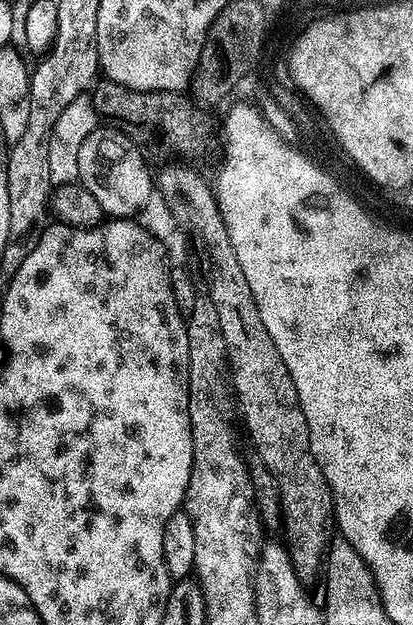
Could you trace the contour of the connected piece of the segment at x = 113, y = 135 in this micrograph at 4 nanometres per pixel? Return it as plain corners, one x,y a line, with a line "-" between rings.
102,126
97,129
97,131
94,131
86,137
84,141
84,146
80,149
80,172
78,176
78,180
82,183
84,187
86,187
87,190
90,191
92,194
92,198
96,198
96,202
100,202
100,206
102,207
103,213
107,217
110,218
134,218
139,215
139,212
141,211
142,207
144,207
145,202
148,201
149,194
152,191
155,191
156,184
155,181
152,179
152,172
150,176
150,168
146,163
148,163
147,157
143,154
142,151
139,150
138,147
135,146
134,143
130,139
128,139
127,136
123,134
123,132
119,132
115,130
113,127
110,126

